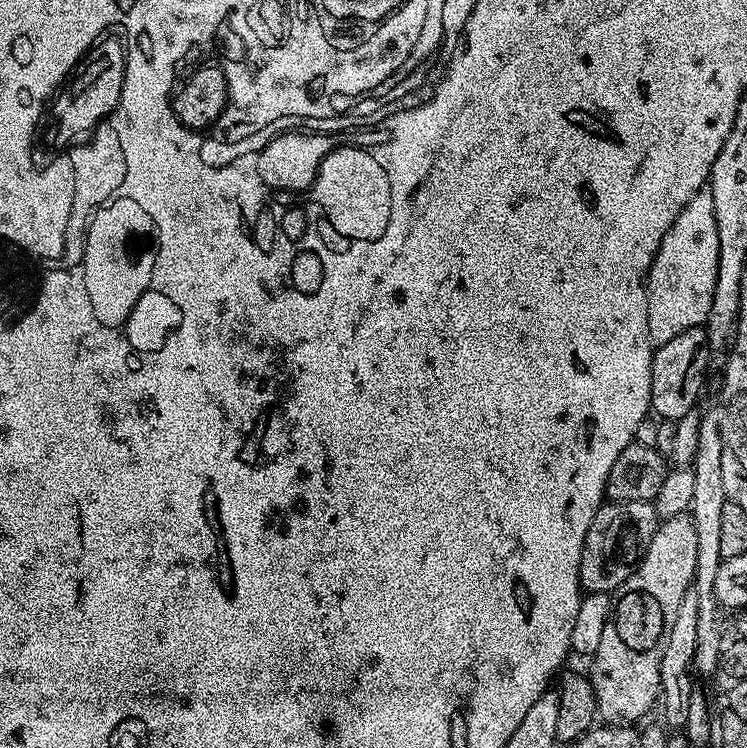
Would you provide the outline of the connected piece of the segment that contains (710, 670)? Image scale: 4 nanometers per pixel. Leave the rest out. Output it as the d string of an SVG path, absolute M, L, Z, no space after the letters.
M705 411L701 417L701 429L698 430L698 450L691 462L694 474L694 498L690 515L694 522L694 531L698 538L698 560L694 562L694 578L692 583L698 594L698 626L696 652L692 663L695 671L704 676L717 675L720 666L720 624L716 621L718 605L714 594L714 577L718 574L720 561L724 559L720 544L720 528L722 526L722 506L726 503L722 486L722 430L720 429L720 413Z

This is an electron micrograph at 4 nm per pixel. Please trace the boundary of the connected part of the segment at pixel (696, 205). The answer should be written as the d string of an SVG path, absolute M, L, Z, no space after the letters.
M701 190L681 210L658 246L658 254L648 271L648 325L650 334L661 341L674 338L686 330L707 325L710 302L714 300L714 282L718 282L718 226L714 222L712 194Z

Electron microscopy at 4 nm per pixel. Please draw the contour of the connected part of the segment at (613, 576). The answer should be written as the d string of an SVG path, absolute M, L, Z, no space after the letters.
M651 500L642 502L605 502L594 514L590 530L586 530L586 542L580 559L580 587L585 593L615 593L630 578L637 564L654 538L658 517L656 505Z

